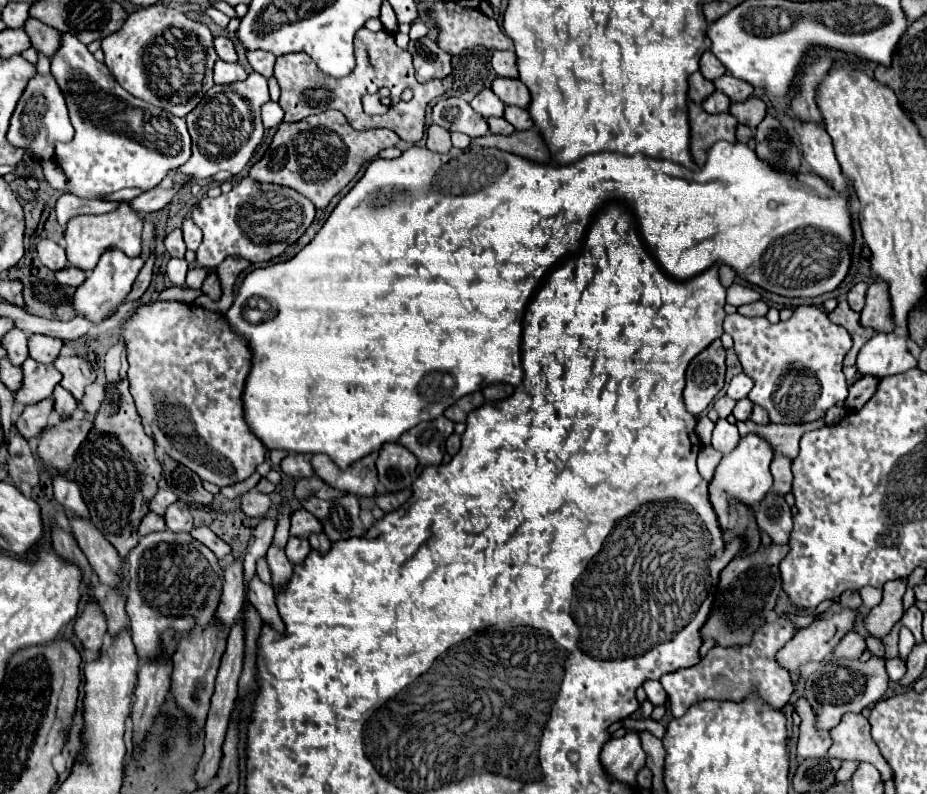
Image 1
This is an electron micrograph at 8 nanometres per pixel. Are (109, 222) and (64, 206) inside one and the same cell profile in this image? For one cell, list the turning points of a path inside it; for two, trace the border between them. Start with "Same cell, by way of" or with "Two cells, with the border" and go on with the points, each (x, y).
Two cells, with the border (65, 227), (70, 219), (78, 215), (111, 213), (120, 207), (121, 202)

